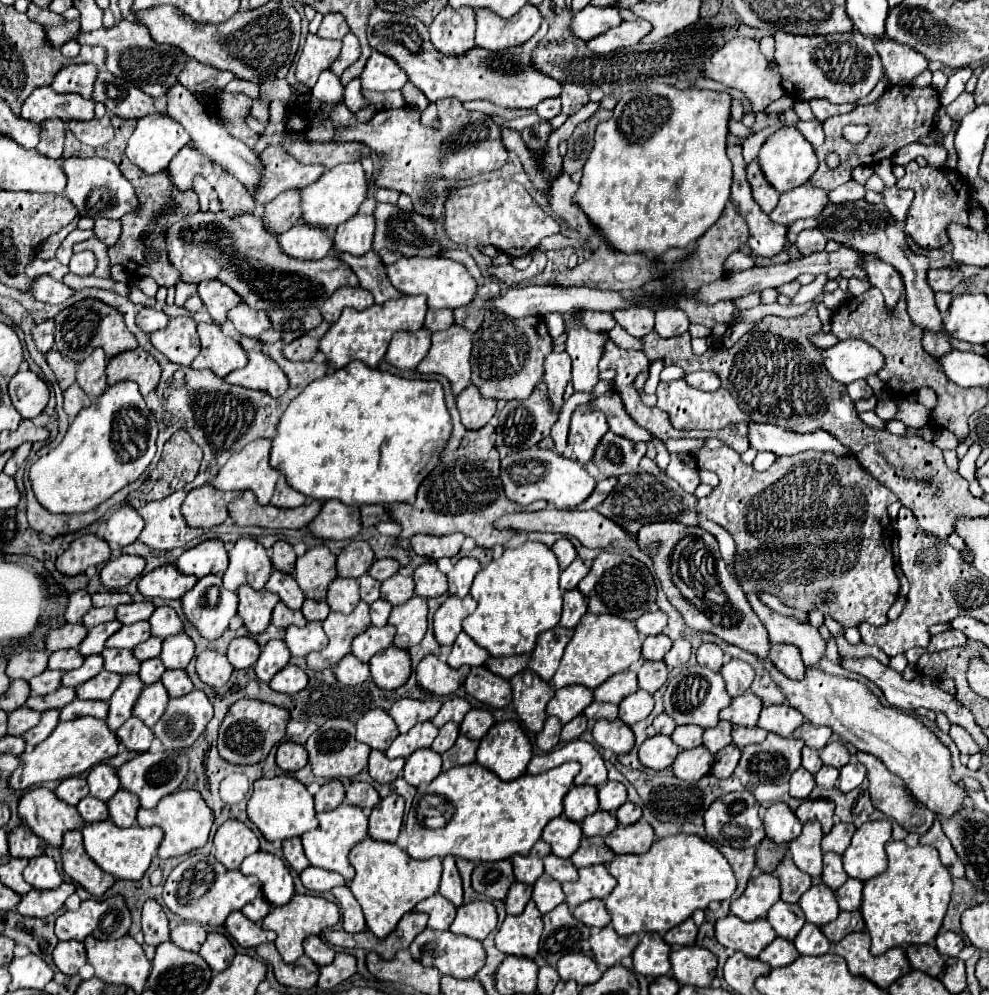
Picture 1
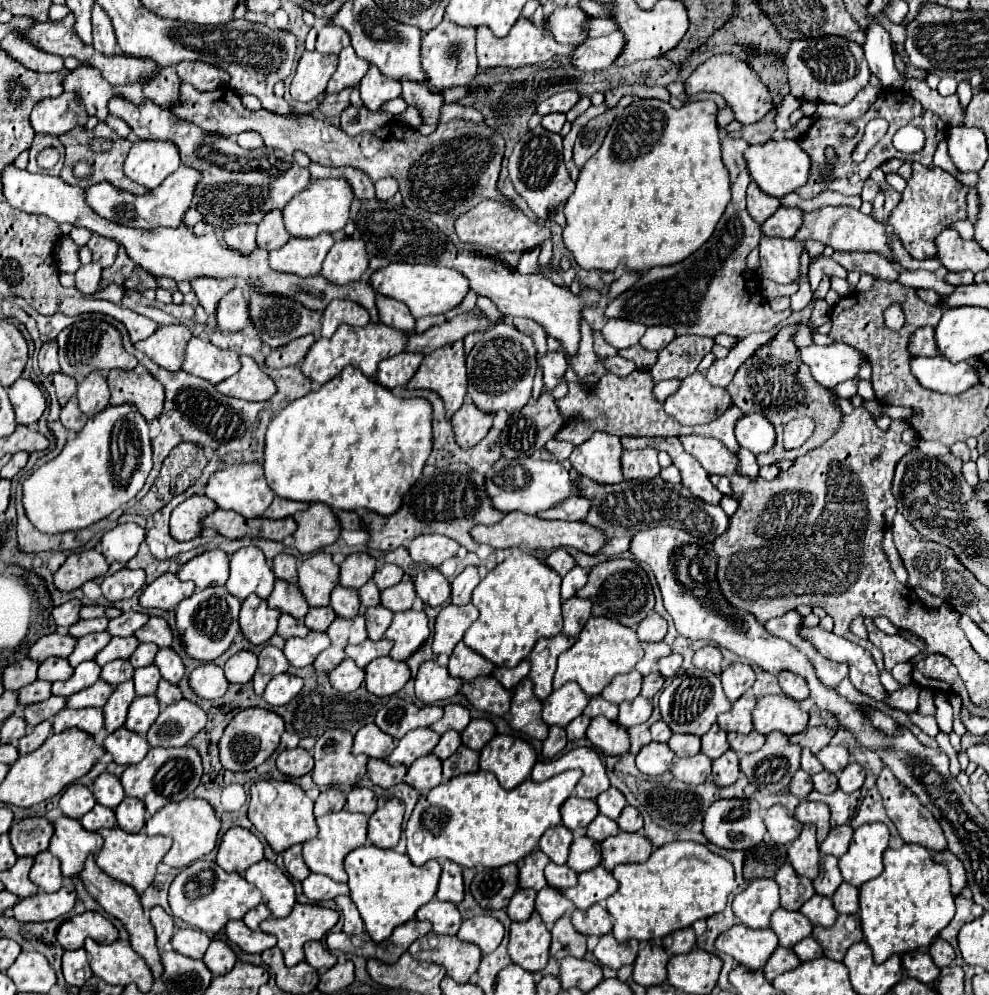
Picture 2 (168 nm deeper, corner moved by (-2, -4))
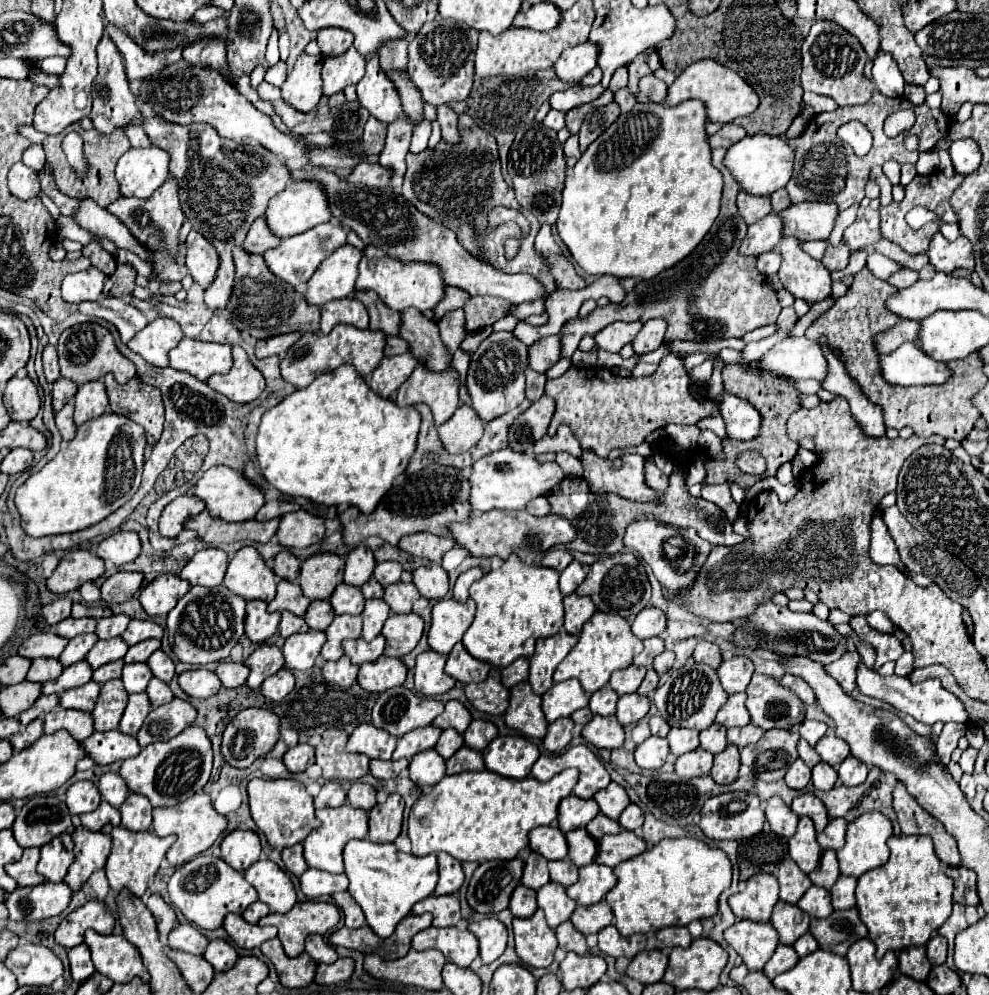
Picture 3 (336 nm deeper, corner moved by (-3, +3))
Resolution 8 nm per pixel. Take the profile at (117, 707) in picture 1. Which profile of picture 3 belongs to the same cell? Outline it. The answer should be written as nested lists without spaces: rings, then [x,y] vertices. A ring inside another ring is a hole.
[[[120,679],[106,681],[100,689],[98,705],[92,711],[96,731],[118,729],[118,723],[126,709],[126,701],[128,701],[128,693],[126,693],[122,681]]]

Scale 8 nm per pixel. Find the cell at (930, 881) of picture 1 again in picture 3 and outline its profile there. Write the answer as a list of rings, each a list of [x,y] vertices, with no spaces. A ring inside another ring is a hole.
[[[890,837],[890,859],[880,869],[872,869],[858,879],[856,909],[862,923],[868,927],[868,937],[876,945],[876,957],[882,959],[886,951],[900,951],[912,945],[926,945],[934,931],[938,931],[952,913],[952,879],[944,873],[940,859],[934,853],[930,837]]]

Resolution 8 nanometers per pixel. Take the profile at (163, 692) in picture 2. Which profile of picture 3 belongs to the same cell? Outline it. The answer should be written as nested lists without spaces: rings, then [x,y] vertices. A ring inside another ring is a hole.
[[[156,677],[148,683],[148,687],[146,687],[146,695],[148,695],[152,707],[160,707],[160,705],[170,703],[170,701],[174,699],[170,687],[168,687],[166,683],[162,683],[160,679],[156,679]]]

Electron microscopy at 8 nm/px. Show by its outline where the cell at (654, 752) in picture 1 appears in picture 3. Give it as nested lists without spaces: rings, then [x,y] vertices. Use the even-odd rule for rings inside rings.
[[[648,737],[644,743],[636,747],[634,759],[642,769],[660,769],[666,763],[666,755],[670,753],[668,741],[660,737]]]

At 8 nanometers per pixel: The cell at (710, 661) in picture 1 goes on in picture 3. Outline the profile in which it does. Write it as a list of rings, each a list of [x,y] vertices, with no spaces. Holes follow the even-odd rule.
[[[698,641],[696,649],[694,649],[694,661],[696,661],[696,663],[706,663],[706,665],[710,665],[712,669],[716,669],[716,667],[722,663],[718,645],[708,643],[708,641]]]

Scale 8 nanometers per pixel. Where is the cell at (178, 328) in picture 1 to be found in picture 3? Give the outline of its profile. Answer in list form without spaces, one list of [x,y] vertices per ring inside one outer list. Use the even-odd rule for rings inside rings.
[[[158,317],[136,333],[128,341],[128,347],[146,363],[154,367],[168,367],[168,351],[174,349],[182,337],[182,329],[174,319]]]

